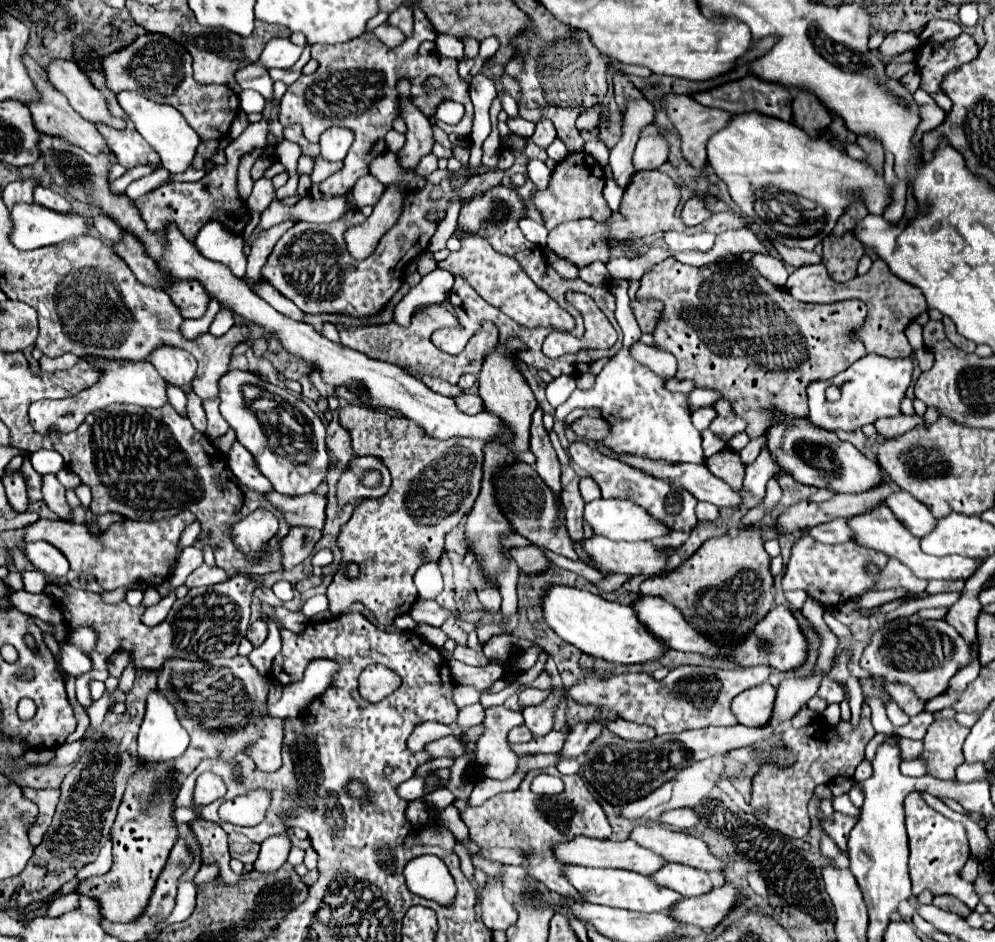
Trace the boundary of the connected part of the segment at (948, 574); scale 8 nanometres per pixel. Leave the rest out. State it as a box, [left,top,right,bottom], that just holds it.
[850,504,978,580]

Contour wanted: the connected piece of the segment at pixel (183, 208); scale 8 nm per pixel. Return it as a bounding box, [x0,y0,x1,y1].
[134,102,274,242]

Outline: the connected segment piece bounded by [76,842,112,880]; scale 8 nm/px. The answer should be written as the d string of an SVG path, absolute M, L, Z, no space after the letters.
M106 842L100 850L100 856L92 862L92 864L86 864L78 874L76 878L82 880L82 878L90 878L90 876L100 876L100 874L106 874L112 866L112 844Z

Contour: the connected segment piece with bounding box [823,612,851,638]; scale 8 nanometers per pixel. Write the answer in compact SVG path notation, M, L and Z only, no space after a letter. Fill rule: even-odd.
M825 612L823 618L827 626L838 638L851 636L850 629L847 626L842 625L834 616Z

